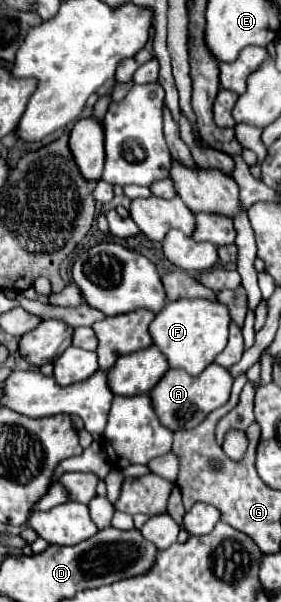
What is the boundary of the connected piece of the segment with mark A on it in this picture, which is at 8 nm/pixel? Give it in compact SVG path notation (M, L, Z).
M210 364L198 376L190 376L184 370L170 368L162 376L162 380L154 386L150 396L152 396L154 410L164 426L168 426L170 430L180 430L180 428L188 430L188 428L196 428L196 424L200 424L212 410L224 406L230 398L230 390L232 390L230 372L220 364Z

